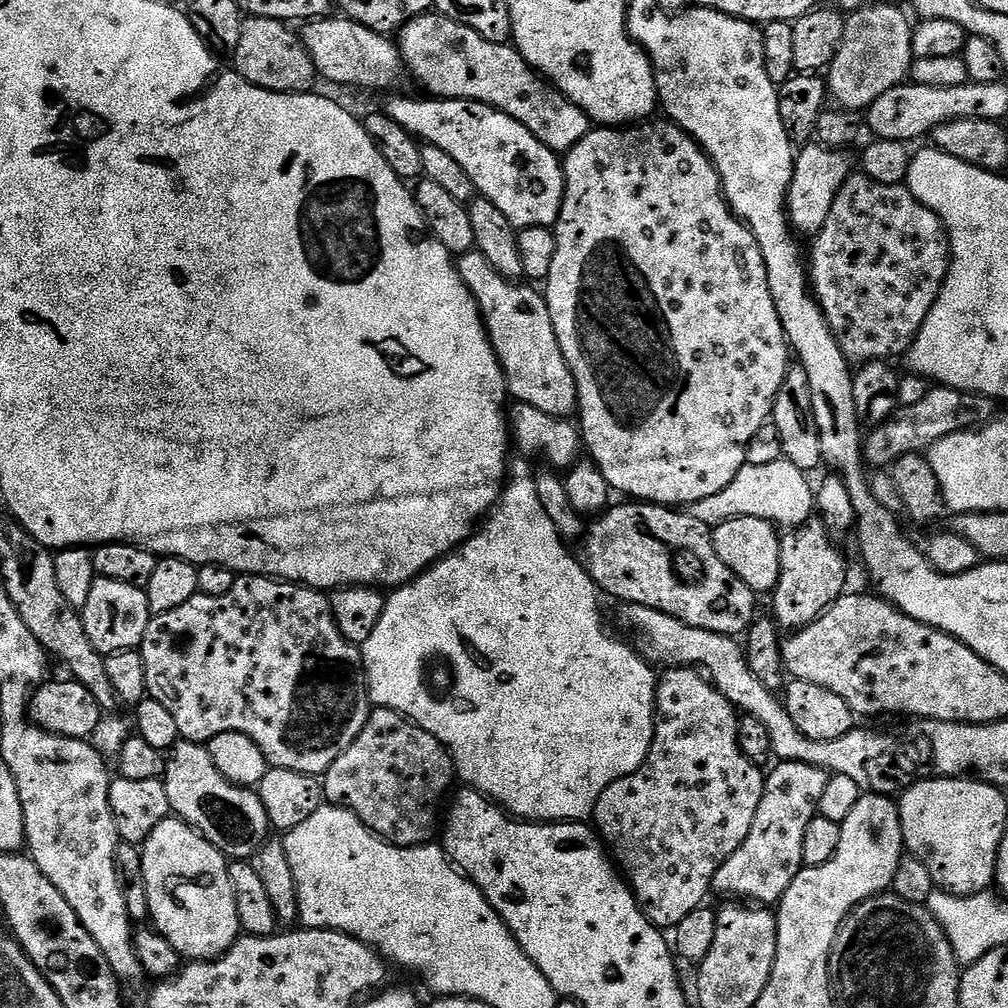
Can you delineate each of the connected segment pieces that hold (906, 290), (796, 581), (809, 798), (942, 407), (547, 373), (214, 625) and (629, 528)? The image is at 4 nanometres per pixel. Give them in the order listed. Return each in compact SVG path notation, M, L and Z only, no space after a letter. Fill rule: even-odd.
M853 174L844 183L842 190L838 190L838 198L834 198L834 206L830 206L830 218L826 218L826 226L822 226L822 230L816 233L811 244L810 287L812 294L820 304L820 309L826 314L828 325L838 338L849 362L867 362L869 360L888 362L893 359L891 356L903 357L911 348L922 322L926 322L926 314L930 314L950 271L948 231L945 230L944 223L938 218L938 214L934 214L924 204L919 204L914 198L914 194L904 184L879 184L869 176Z
M820 518L789 528L780 536L780 573L776 588L770 593L770 612L781 629L799 630L810 626L810 622L817 620L833 602L845 595L848 564L835 543L828 525Z
M785 760L775 765L777 768L767 773L764 782L764 793L762 794L762 802L758 802L758 814L754 814L754 826L750 826L750 834L746 834L746 842L742 842L742 846L738 850L734 850L734 854L726 862L722 862L722 866L714 874L714 882L712 883L712 892L715 895L728 896L724 898L735 898L740 902L755 902L760 906L776 906L779 905L780 899L786 894L786 890L790 886L790 882L794 882L794 878L800 869L804 867L802 862L802 837L806 835L806 826L810 826L810 822L819 813L820 803L822 802L822 793L826 790L826 782L829 773L822 771L818 766L810 766L806 762L790 762Z
M943 386L929 387L926 398L922 398L922 402L917 402L914 406L899 407L890 419L882 422L882 426L871 429L864 437L864 458L869 465L873 464L873 469L884 470L892 465L898 458L902 458L906 454L927 453L942 438L946 438L955 432L962 432L971 429L973 425L983 426L997 415L997 405L993 403L987 396L979 394L973 395L972 408L964 401L965 393L959 388L946 388Z
M465 252L459 257L458 267L462 282L474 294L488 332L488 341L504 371L508 394L544 414L568 418L577 411L574 374L558 346L554 322L550 318L548 302L539 291L524 282L513 282L494 270L481 252Z
M237 575L230 594L222 594L222 598L196 595L190 602L178 606L178 610L170 610L166 614L152 617L144 635L144 641L139 646L139 654L146 666L146 686L148 696L140 704L135 705L136 728L135 731L142 738L146 738L149 746L154 750L167 753L180 743L182 737L194 744L207 745L209 740L218 734L237 732L246 734L246 738L254 738L254 742L269 765L282 770L298 770L298 774L310 774L323 777L324 773L334 766L338 754L362 734L362 726L366 726L370 711L370 681L364 669L364 654L357 645L348 641L338 630L334 622L334 614L330 610L328 596L319 588L307 588L305 584L289 584L283 580L273 580L271 576Z
M620 503L624 504L609 507L595 517L582 537L582 563L597 589L625 605L652 607L700 630L743 637L758 615L758 596L714 554L712 528L698 522L688 510Z

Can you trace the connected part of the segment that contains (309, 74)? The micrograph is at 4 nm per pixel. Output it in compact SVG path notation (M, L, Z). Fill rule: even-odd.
M248 16L245 19L244 25L242 26L242 38L238 38L238 46L236 47L236 51L234 53L234 59L236 59L236 64L234 64L234 71L238 73L240 77L247 82L247 84L252 84L255 88L264 88L268 92L312 92L314 86L312 83L317 83L318 77L316 75L316 67L314 66L314 62L310 58L310 54L308 53L308 49L305 48L303 39L299 35L296 36L291 32L289 25L282 20L271 20L270 18L258 18L257 16Z

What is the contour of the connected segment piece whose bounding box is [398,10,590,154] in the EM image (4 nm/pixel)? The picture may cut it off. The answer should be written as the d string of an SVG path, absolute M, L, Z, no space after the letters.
M429 10L423 16L416 16L404 25L398 36L398 47L403 67L425 88L427 95L441 100L476 100L480 104L489 104L499 112L505 112L510 118L522 122L526 130L538 138L554 153L566 154L590 130L588 115L578 105L566 97L561 96L543 76L537 74L529 66L511 43L495 44L482 38L474 30L464 24L454 22L450 18L440 15L435 10Z

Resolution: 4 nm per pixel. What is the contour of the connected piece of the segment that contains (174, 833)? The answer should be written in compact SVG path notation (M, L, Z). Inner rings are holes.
M169 818L154 826L154 834L144 841L140 857L146 898L150 902L148 915L155 931L160 932L188 962L214 960L229 952L233 942L240 939L242 929L238 922L238 902L234 902L234 886L228 873L228 857L223 856L201 832L194 831L179 818Z

